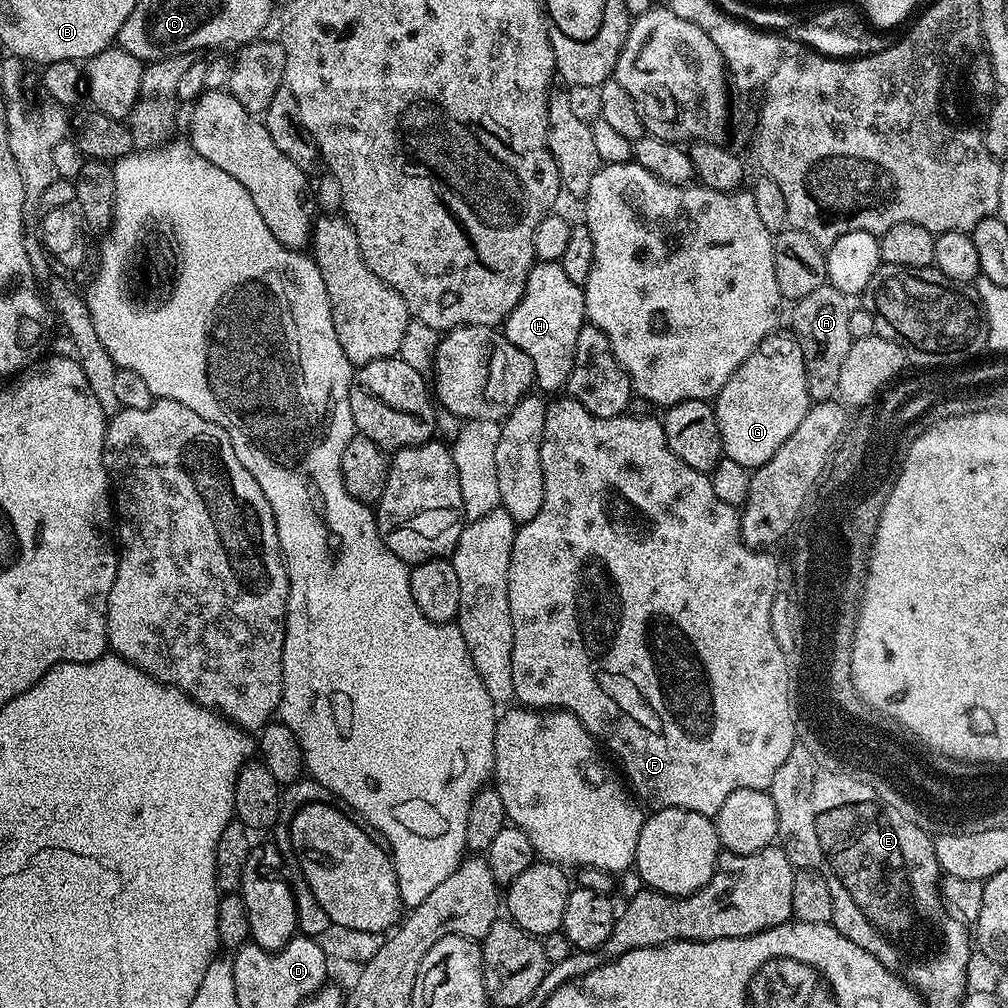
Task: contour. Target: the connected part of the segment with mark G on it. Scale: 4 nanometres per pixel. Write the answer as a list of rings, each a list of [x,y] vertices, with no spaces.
[[[777,330],[767,336],[734,370],[714,401],[724,456],[749,470],[761,468],[776,453],[810,407],[804,355],[795,335],[785,332]]]

